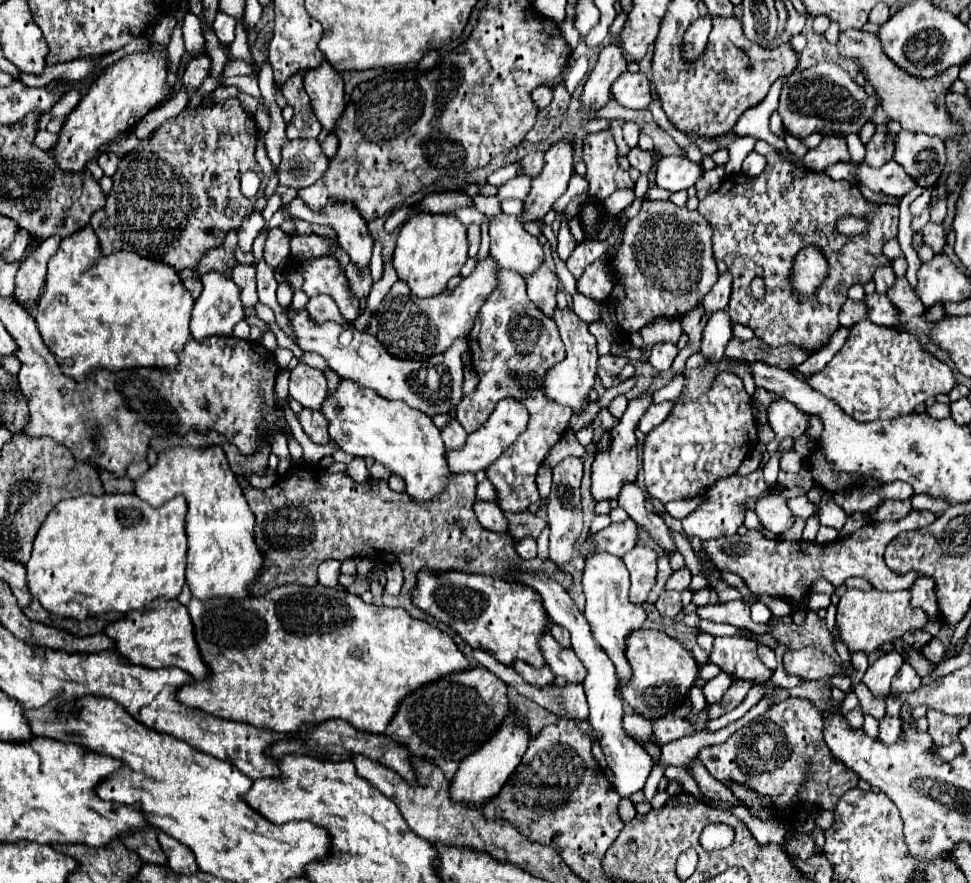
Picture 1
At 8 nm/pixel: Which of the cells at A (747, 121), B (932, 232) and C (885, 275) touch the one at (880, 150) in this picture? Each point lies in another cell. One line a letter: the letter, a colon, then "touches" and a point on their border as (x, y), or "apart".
A: apart
B: apart
C: apart

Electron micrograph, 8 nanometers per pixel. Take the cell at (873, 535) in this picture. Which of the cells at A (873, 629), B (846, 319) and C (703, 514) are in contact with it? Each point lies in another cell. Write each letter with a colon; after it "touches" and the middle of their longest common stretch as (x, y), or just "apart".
A: touches (889, 591)
B: apart
C: touches (719, 537)

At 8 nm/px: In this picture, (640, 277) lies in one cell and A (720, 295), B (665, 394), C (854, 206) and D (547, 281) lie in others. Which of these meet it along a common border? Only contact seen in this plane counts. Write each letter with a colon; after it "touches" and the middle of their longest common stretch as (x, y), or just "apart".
A: touches (709, 289)
B: apart
C: touches (711, 235)
D: apart

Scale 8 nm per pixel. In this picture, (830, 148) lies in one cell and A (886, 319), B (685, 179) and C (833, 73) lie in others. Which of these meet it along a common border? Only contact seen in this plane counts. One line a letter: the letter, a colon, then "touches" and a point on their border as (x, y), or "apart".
A: apart
B: apart
C: touches (833, 135)

